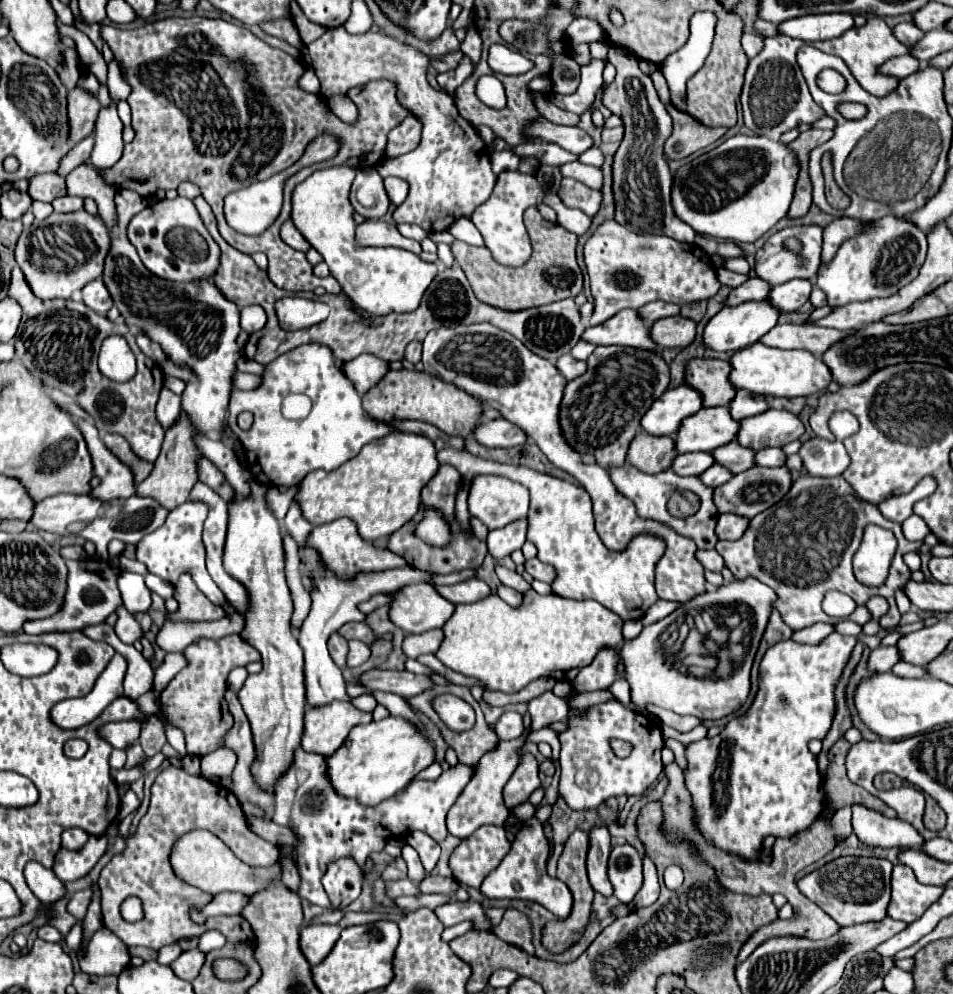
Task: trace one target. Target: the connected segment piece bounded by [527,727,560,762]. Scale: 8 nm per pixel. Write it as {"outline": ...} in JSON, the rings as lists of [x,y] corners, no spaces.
{"outline":[[[548,727],[532,732],[527,737],[527,742],[548,743],[552,748],[552,759],[554,762],[558,761],[560,753],[560,742],[558,740],[558,733]]]}

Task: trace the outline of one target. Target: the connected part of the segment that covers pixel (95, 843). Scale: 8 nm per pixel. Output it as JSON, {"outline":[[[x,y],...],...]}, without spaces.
{"outline":[[[90,836],[86,846],[80,848],[80,850],[62,848],[56,854],[56,860],[54,860],[54,866],[52,866],[56,870],[56,876],[62,882],[78,880],[78,878],[86,876],[92,870],[92,866],[100,860],[100,856],[104,854],[106,844],[108,844],[106,836]]]}

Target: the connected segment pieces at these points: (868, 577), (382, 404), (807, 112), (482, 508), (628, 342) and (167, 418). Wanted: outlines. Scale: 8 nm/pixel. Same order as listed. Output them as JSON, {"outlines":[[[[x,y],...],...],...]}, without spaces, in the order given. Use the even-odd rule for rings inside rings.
{"outlines":[[[[874,524],[867,525],[854,556],[854,576],[868,586],[884,584],[896,548],[897,540],[892,531]]],[[[388,370],[384,380],[376,384],[376,388],[370,388],[362,396],[362,408],[368,416],[380,420],[380,422],[394,422],[394,420],[420,420],[428,422],[442,432],[450,436],[462,436],[468,438],[472,428],[480,420],[482,404],[472,398],[470,394],[458,390],[452,384],[442,382],[436,376],[416,372],[416,370]],[[464,432],[464,434],[462,434]]],[[[782,34],[764,38],[762,52],[750,60],[740,102],[744,108],[744,122],[752,132],[778,140],[786,130],[792,130],[798,124],[812,124],[824,116],[824,110],[810,96],[808,84],[796,64],[796,52],[804,44],[806,42]]],[[[476,476],[468,496],[468,510],[490,530],[496,530],[528,514],[528,490],[504,476]]],[[[624,310],[612,320],[606,320],[604,324],[590,326],[584,330],[582,340],[590,344],[618,344],[618,346],[634,346],[634,348],[646,348],[656,350],[658,346],[650,340],[648,326],[640,320],[636,310]]],[[[162,388],[158,404],[156,404],[156,420],[158,420],[158,424],[162,424],[162,428],[168,430],[168,428],[172,428],[176,424],[180,414],[182,414],[180,396],[176,396],[174,392],[168,392],[168,388]]]]}

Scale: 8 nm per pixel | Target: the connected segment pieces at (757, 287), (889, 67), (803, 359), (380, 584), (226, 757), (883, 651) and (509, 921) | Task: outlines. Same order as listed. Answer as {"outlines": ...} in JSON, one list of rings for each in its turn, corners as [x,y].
{"outlines":[[[[750,278],[748,282],[744,282],[742,286],[734,288],[730,292],[730,296],[724,300],[724,306],[738,306],[742,302],[750,302],[750,300],[764,300],[770,292],[770,286],[760,280],[760,278]]],[[[910,54],[886,60],[880,66],[880,72],[884,72],[884,76],[896,76],[896,78],[906,78],[906,76],[910,76],[916,70],[918,70],[918,60],[912,58]]],[[[756,342],[744,350],[738,350],[728,360],[732,372],[728,374],[728,380],[732,380],[734,388],[744,388],[752,394],[762,396],[810,396],[820,390],[824,390],[832,376],[826,364],[806,352],[806,350],[780,350],[780,348],[768,348],[762,342]]],[[[296,504],[290,506],[286,518],[284,518],[284,530],[296,540],[298,552],[300,552],[300,562],[302,562],[302,574],[312,582],[310,596],[312,596],[312,608],[308,618],[304,620],[298,636],[298,644],[304,650],[304,678],[306,678],[306,700],[310,706],[322,706],[330,704],[332,700],[350,701],[350,696],[346,692],[346,680],[342,676],[342,670],[334,664],[334,660],[328,654],[326,642],[332,632],[336,632],[340,626],[346,622],[364,622],[366,615],[358,610],[360,602],[370,600],[378,592],[388,592],[388,590],[398,590],[408,584],[418,584],[418,582],[428,582],[432,584],[432,578],[436,576],[434,572],[420,572],[418,568],[394,568],[394,570],[384,570],[384,572],[360,572],[352,580],[342,580],[336,576],[332,570],[326,568],[326,564],[320,560],[320,554],[308,546],[308,536],[312,532],[312,524],[304,520],[300,508]]],[[[218,748],[218,750],[202,756],[200,760],[202,760],[202,776],[212,778],[212,780],[232,776],[232,770],[236,766],[236,754],[232,754],[232,750]]],[[[878,646],[868,656],[868,670],[870,672],[890,672],[890,668],[898,660],[900,660],[900,656],[898,656],[898,648],[896,646],[890,646],[890,648]]],[[[506,910],[502,922],[494,928],[494,934],[498,938],[502,938],[504,942],[520,948],[520,950],[526,950],[526,952],[534,954],[532,934],[530,934],[530,922],[528,922],[528,918],[522,912],[518,912],[518,910]]]]}

